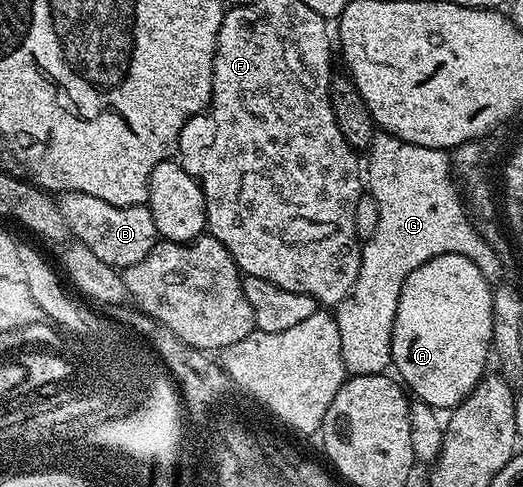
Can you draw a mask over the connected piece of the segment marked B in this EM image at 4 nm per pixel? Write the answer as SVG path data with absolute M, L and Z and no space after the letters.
M77 190L63 191L61 196L62 201L59 199L56 207L58 213L66 219L73 239L88 246L88 250L92 250L100 262L108 262L108 266L124 270L148 258L160 239L156 222L152 222L152 214L146 204L117 208L112 206L112 202L100 202L100 198L80 194Z

